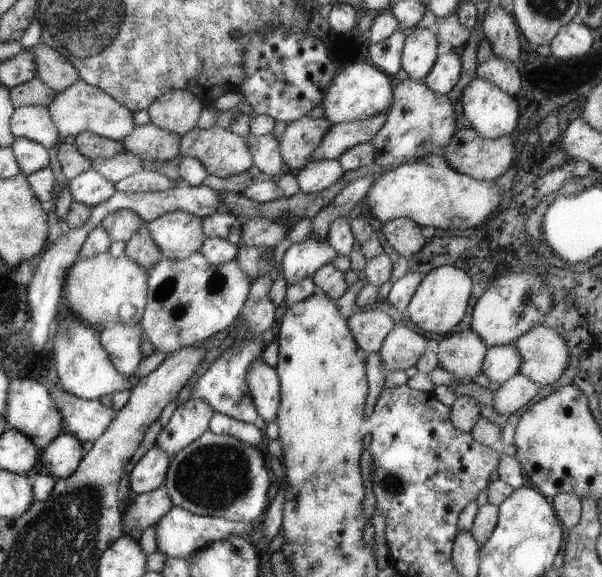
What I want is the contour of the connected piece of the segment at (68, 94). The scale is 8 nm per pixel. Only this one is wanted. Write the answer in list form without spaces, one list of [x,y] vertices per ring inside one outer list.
[[[82,79],[72,86],[55,93],[55,98],[47,106],[55,121],[56,128],[61,136],[76,136],[81,132],[88,131],[96,136],[101,136],[113,141],[126,139],[135,130],[133,112],[115,97],[110,96],[98,87],[85,83]]]

